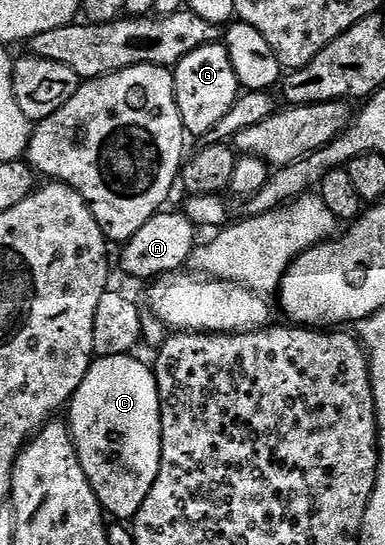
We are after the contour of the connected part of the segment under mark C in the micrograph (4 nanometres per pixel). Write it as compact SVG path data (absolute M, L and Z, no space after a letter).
M133 354L97 358L90 364L87 376L83 376L83 384L69 399L68 410L67 425L73 434L73 447L95 496L101 501L102 511L109 516L114 514L112 517L117 520L132 520L143 508L161 463L161 401L153 366L140 362Z

